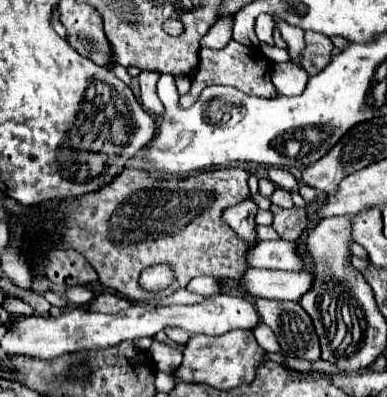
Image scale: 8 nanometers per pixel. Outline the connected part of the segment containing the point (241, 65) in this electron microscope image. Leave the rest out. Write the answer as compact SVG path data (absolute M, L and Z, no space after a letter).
M229 41L221 51L201 51L201 67L197 75L191 79L191 89L187 95L181 95L181 107L191 107L199 93L209 85L231 85L247 95L255 97L275 97L277 91L271 83L271 63L257 47L241 47L237 41Z

